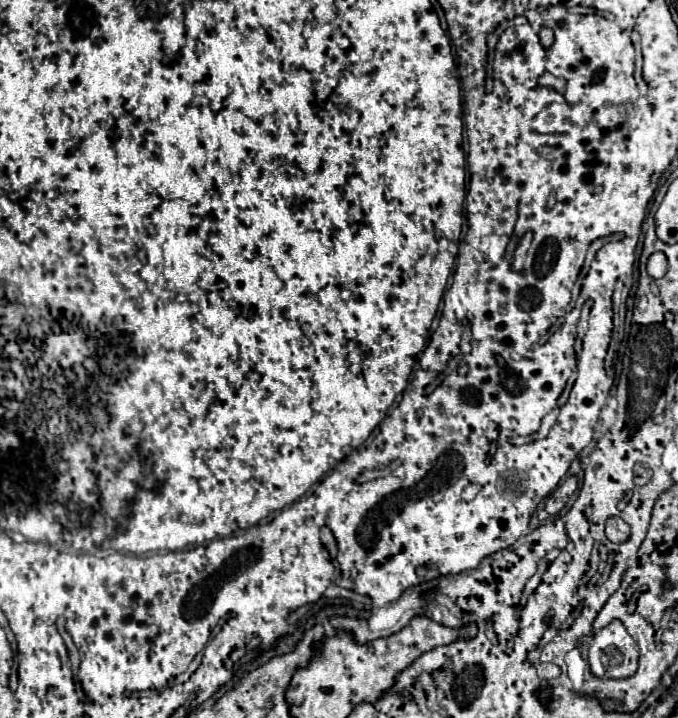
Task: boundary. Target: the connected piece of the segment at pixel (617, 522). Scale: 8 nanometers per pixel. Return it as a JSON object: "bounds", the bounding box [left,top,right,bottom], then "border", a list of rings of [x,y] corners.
{"bounds":[606,517,630,543],"border":[[[610,517],[606,521],[606,537],[612,543],[624,543],[630,537],[630,527],[620,517]]]}

